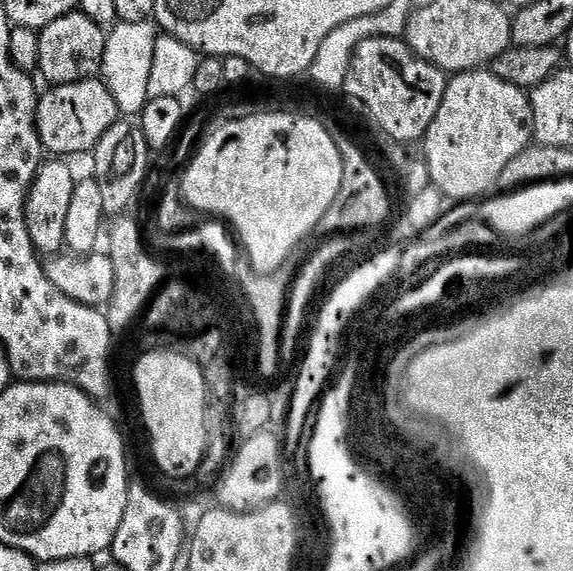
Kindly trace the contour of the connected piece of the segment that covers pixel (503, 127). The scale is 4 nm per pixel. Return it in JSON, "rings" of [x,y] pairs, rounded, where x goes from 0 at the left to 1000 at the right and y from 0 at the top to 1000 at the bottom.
{"rings":[[[836,119],[818,123],[813,130],[791,131],[780,142],[768,196],[761,196],[761,210],[754,210],[740,243],[740,257],[743,256],[740,278],[750,303],[752,320],[780,349],[813,350],[806,347],[827,345],[832,349],[860,335],[866,308],[873,308],[873,299],[894,278],[908,273],[908,266],[914,266],[927,249],[925,173],[920,159],[901,154],[894,147],[880,147],[873,133],[866,133],[853,121]]]}

